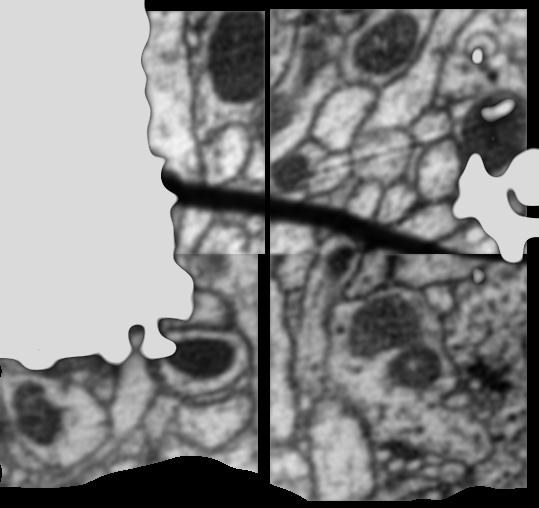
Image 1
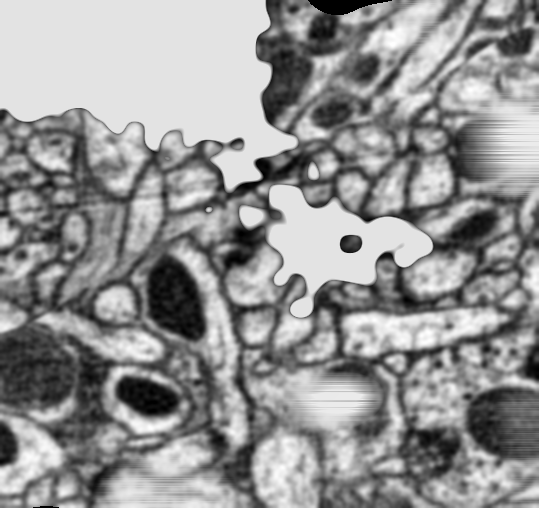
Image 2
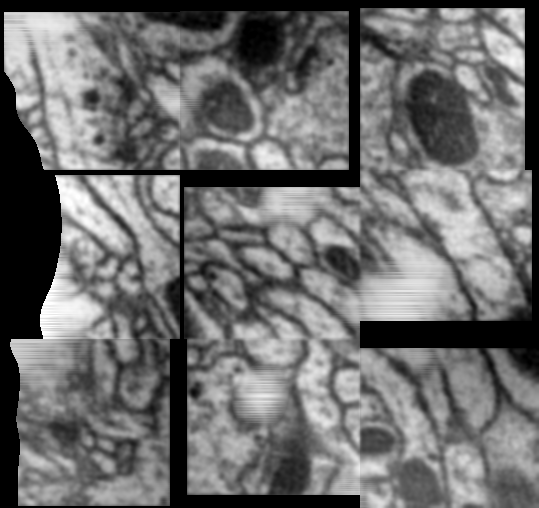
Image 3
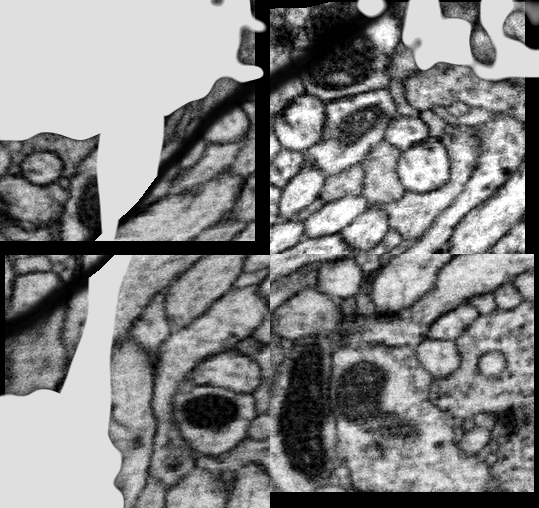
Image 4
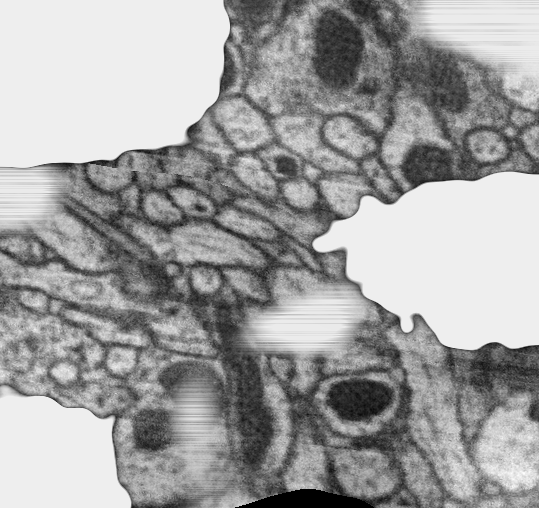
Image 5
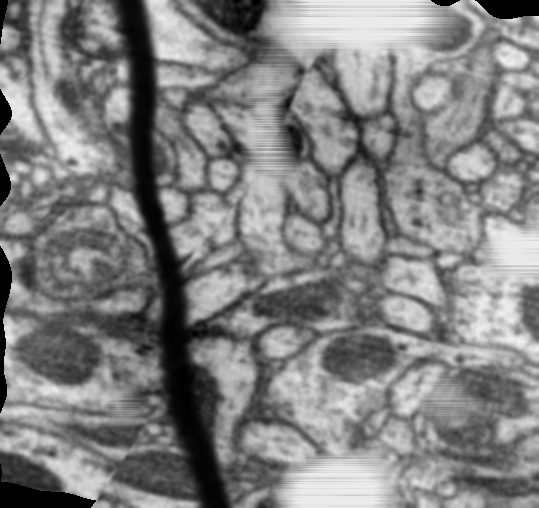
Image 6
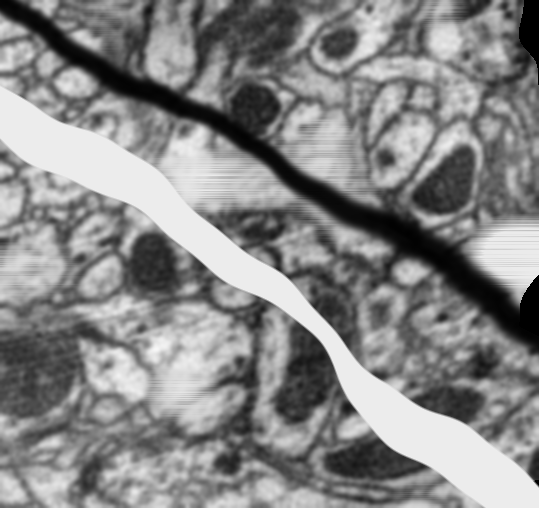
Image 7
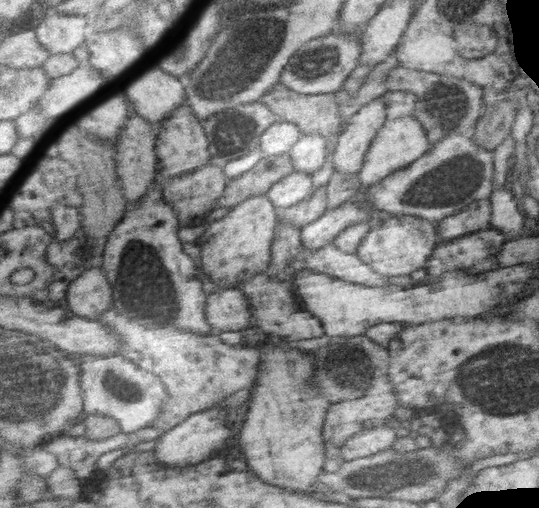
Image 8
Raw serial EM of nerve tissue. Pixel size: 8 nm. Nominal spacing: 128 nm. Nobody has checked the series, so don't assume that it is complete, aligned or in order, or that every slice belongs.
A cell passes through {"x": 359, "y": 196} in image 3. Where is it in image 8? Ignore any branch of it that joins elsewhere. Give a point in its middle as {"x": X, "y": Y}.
{"x": 153, "y": 93}

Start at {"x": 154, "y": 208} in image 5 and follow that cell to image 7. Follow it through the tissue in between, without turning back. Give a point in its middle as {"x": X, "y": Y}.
{"x": 392, "y": 99}

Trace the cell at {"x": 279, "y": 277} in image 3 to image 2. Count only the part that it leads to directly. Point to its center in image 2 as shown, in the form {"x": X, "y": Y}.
{"x": 353, "y": 188}

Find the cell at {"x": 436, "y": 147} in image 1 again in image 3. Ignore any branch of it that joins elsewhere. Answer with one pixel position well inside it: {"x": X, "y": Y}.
{"x": 172, "y": 191}

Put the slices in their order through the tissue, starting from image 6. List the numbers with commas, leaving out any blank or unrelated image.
6, 7, 8, 2, 1, 5, 4, 3

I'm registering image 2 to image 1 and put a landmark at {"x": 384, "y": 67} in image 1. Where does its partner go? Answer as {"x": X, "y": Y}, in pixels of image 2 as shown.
{"x": 350, "y": 96}

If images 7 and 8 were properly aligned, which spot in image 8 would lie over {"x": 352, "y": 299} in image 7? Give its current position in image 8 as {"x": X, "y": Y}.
{"x": 326, "y": 348}

